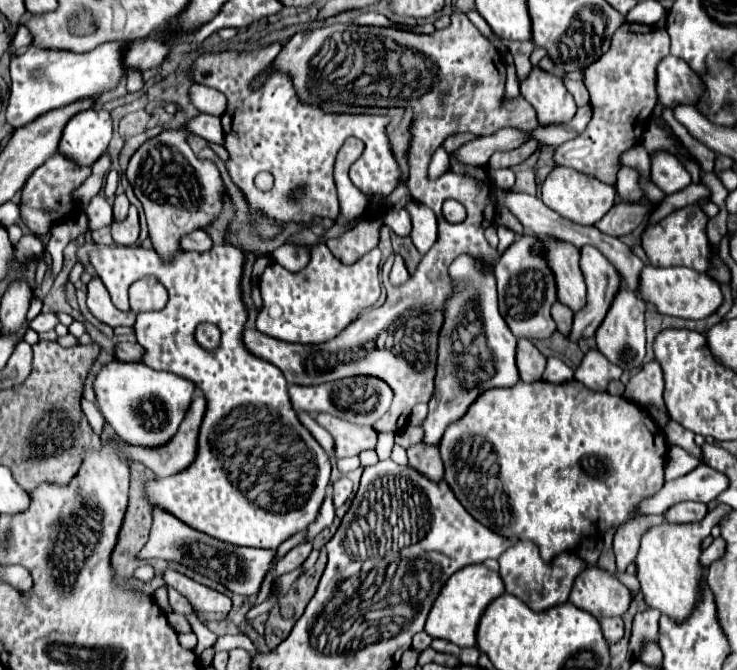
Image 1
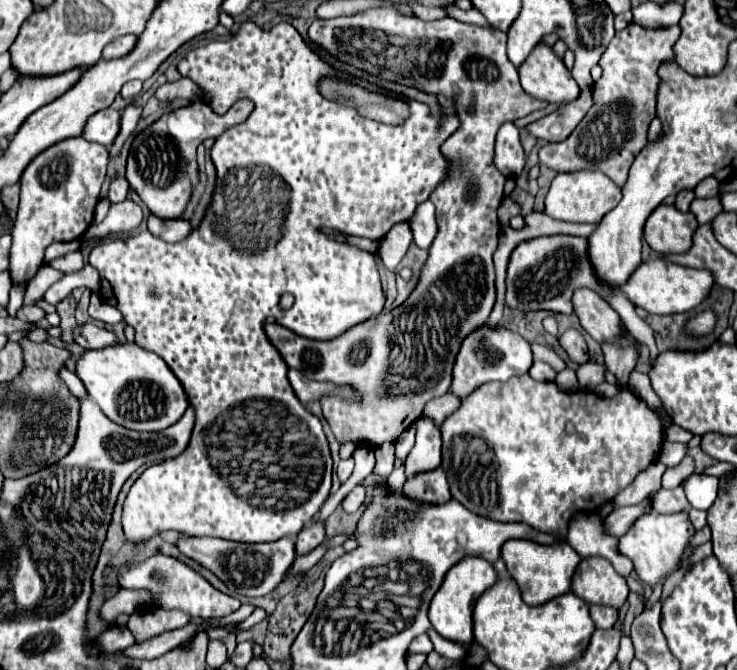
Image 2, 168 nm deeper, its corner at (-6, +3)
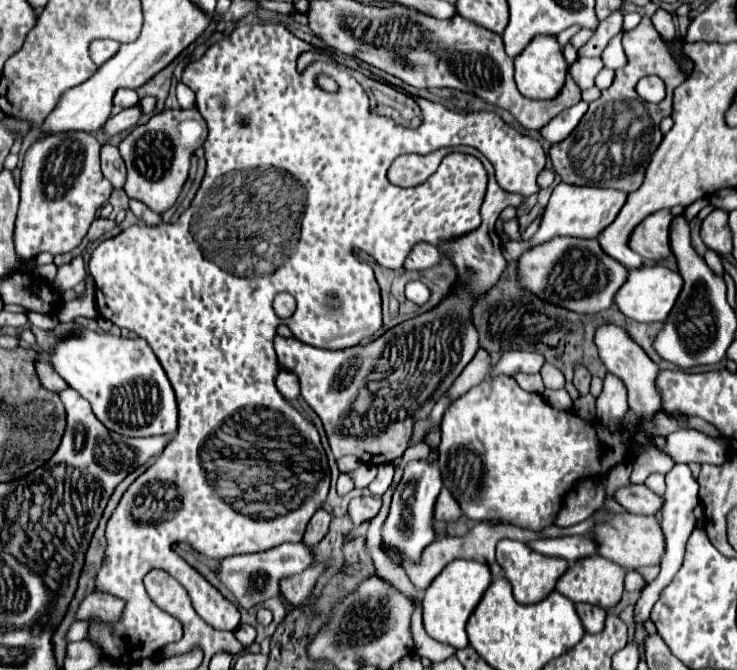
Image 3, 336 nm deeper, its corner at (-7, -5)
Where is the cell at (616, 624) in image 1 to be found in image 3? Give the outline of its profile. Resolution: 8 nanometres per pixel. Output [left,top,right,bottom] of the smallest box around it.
[575,604,605,634]

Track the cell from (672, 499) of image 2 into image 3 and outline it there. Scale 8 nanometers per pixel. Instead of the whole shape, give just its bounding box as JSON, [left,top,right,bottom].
[613,484,663,514]

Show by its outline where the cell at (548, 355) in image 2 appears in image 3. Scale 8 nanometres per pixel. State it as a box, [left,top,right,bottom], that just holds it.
[541,364,565,390]

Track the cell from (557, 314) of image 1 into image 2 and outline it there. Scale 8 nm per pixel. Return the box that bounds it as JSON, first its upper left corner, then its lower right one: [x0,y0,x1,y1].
[560,328,588,364]

